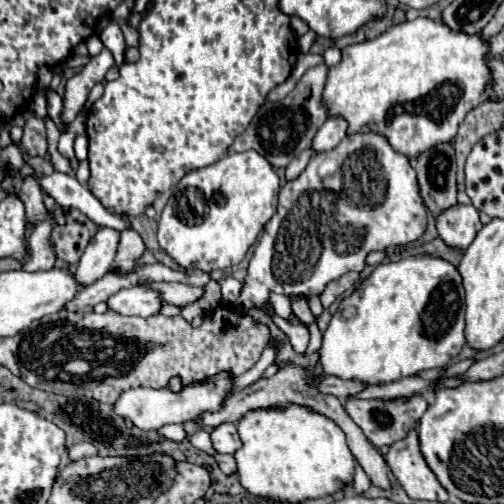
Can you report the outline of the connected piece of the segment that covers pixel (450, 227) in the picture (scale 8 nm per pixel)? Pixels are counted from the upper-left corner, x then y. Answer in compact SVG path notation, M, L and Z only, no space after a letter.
M454 206L436 220L436 228L446 246L466 250L474 236L482 230L482 222L474 206Z

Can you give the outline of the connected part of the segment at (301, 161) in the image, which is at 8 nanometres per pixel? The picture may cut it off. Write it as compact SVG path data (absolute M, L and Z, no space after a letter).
M308 148L308 150L304 150L302 154L298 154L298 156L288 164L288 168L286 168L286 180L288 180L288 182L290 182L290 180L296 180L296 178L300 176L300 172L306 168L310 156L312 156L312 150Z

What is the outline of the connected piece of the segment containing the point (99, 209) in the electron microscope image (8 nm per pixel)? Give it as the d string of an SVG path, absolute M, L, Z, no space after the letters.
M28 164L22 166L20 176L22 178L34 176L38 180L38 186L48 196L52 196L60 206L78 208L82 214L86 214L98 226L108 226L108 228L114 228L114 230L124 230L124 228L130 226L128 220L124 220L124 218L120 218L116 214L110 214L100 204L100 200L90 192L90 188L86 184L80 184L72 176L66 176L66 174L60 174L60 172L54 172L50 176L38 176L34 172L34 168L28 166Z

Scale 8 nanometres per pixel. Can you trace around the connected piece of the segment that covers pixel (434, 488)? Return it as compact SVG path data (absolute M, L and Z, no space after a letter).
M416 430L390 446L386 462L412 500L448 502L448 492L440 486L420 452Z

